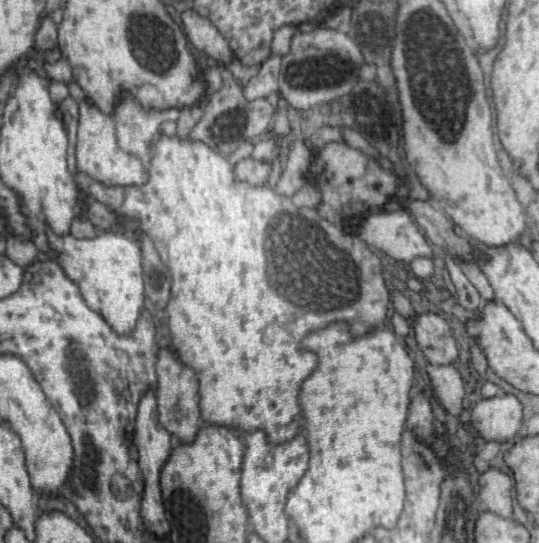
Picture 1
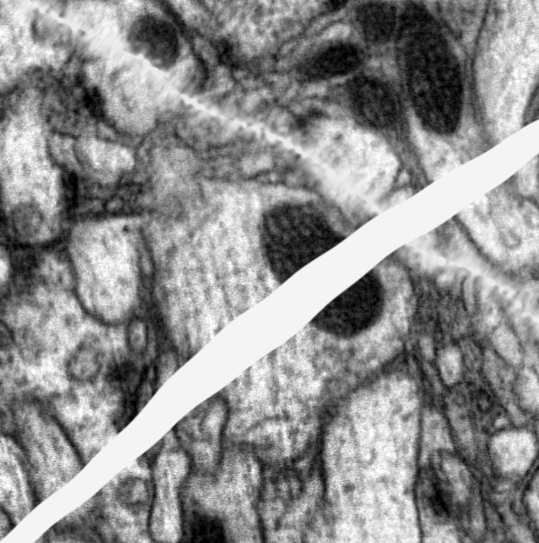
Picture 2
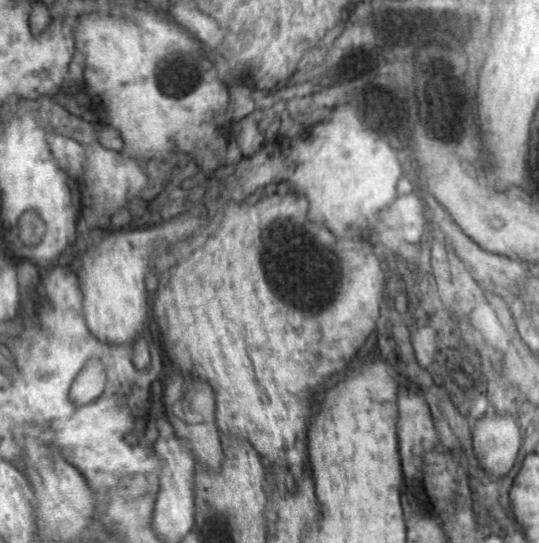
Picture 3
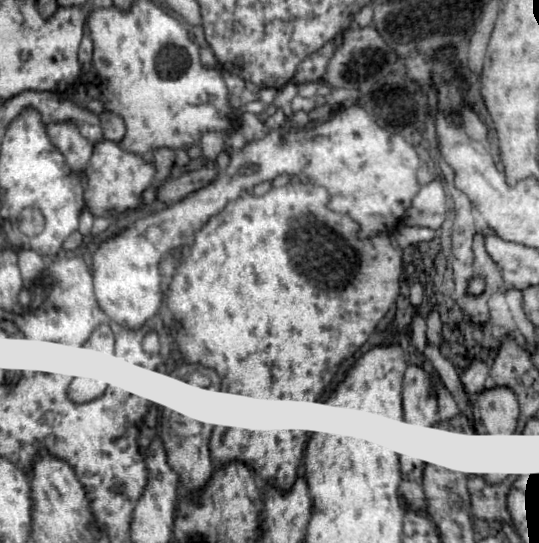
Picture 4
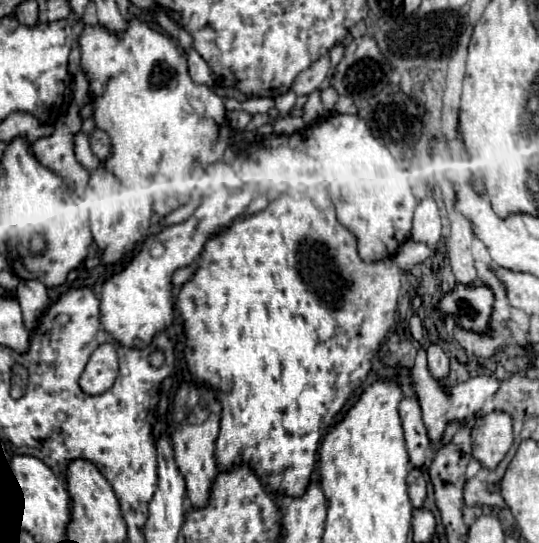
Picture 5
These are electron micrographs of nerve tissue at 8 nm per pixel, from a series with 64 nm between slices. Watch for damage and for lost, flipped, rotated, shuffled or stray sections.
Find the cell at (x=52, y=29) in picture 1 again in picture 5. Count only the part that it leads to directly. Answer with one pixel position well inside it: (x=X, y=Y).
(x=28, y=13)

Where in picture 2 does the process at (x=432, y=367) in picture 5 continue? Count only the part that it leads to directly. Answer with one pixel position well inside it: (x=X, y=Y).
(x=449, y=360)

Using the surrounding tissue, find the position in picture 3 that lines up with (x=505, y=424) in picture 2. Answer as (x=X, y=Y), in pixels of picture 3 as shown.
(x=487, y=407)

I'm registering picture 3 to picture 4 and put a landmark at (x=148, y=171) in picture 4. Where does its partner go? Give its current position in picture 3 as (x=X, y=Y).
(x=144, y=185)

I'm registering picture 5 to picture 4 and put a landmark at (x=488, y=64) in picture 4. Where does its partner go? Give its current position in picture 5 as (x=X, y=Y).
(x=466, y=89)

